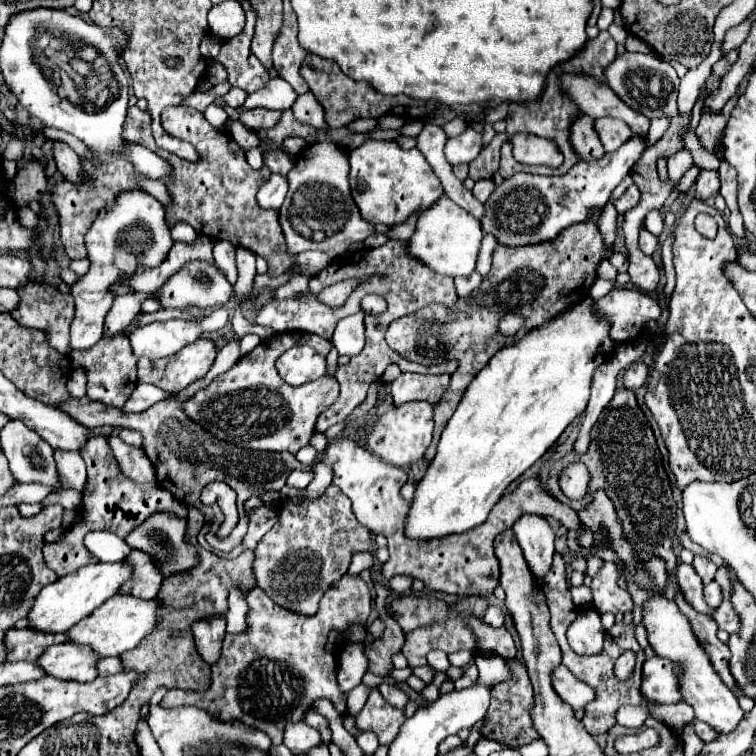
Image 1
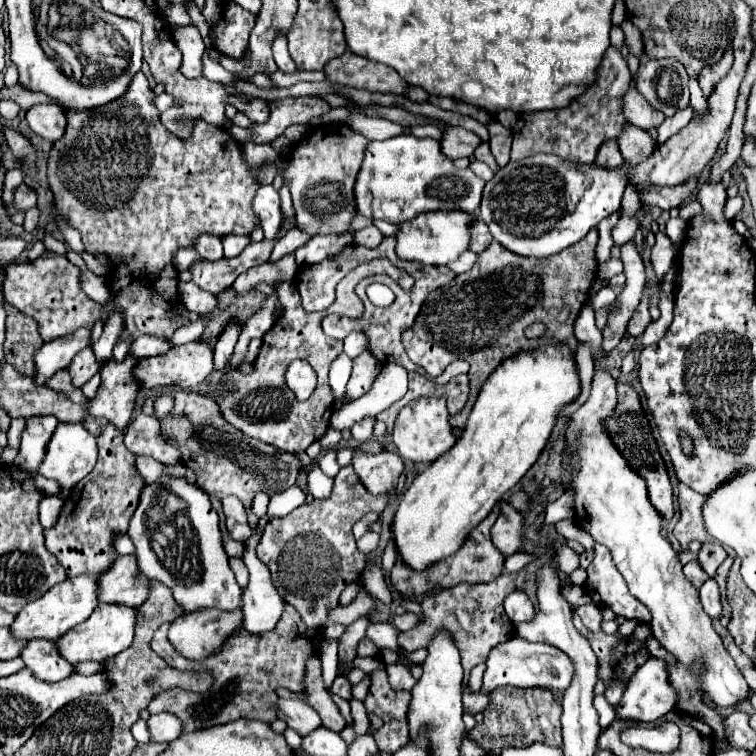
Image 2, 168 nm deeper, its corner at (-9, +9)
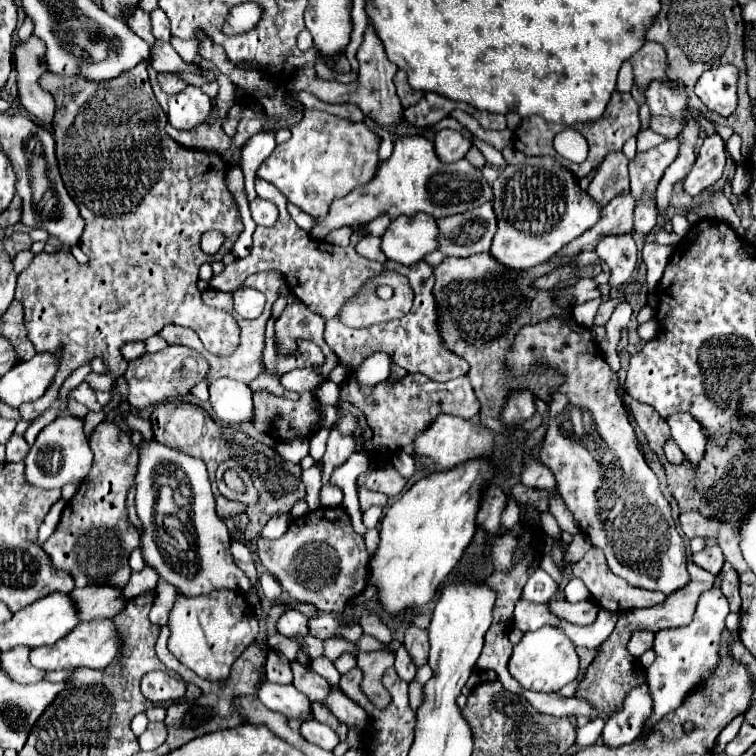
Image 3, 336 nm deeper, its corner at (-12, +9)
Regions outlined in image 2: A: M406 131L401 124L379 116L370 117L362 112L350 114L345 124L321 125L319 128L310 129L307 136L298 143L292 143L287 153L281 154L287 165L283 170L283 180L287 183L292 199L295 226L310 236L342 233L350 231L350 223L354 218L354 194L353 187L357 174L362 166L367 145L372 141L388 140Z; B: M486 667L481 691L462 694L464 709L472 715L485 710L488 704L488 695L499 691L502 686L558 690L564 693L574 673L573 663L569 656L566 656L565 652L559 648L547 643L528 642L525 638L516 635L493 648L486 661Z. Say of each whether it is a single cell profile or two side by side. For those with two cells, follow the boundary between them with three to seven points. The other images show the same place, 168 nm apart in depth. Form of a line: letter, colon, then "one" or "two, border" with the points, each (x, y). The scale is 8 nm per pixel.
A: two, border (346, 122), (354, 131), (362, 133), (370, 141)
B: one

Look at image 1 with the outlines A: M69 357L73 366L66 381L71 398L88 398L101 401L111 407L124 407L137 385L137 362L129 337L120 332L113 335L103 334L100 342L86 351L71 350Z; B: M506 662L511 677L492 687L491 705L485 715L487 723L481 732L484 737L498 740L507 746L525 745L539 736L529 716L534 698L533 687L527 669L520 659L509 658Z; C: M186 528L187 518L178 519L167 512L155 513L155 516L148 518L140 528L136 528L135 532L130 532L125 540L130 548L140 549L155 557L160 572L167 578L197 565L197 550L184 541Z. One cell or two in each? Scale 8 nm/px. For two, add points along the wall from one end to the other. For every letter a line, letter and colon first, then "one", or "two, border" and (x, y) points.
A: two, border (73, 368), (80, 366), (87, 375), (86, 395)
B: one
C: one

